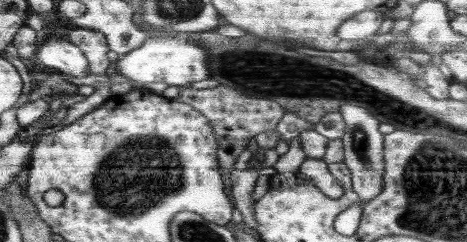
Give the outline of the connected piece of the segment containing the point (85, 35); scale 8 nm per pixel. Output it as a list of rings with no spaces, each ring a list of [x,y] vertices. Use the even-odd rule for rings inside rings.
[[[78,27],[68,31],[68,40],[79,46],[88,60],[88,74],[104,75],[111,61],[108,59],[107,38],[102,32]]]

